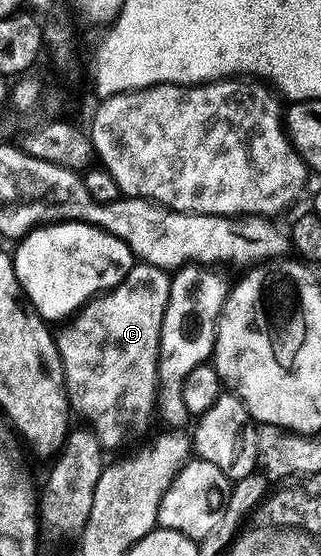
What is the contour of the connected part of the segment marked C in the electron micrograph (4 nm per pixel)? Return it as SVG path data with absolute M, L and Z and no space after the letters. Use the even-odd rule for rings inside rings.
M136 264L112 290L96 294L75 311L70 320L57 330L59 355L67 381L67 398L76 415L84 418L95 434L99 445L108 451L115 450L122 442L135 438L147 430L151 410L157 406L157 360L161 340L161 320L169 300L172 275L159 266Z

